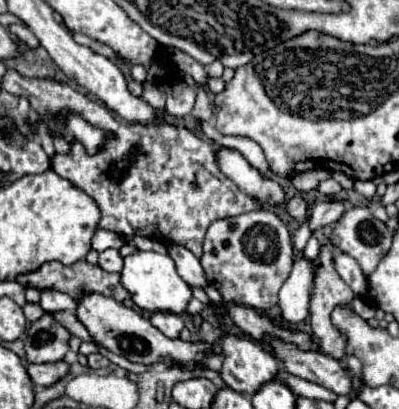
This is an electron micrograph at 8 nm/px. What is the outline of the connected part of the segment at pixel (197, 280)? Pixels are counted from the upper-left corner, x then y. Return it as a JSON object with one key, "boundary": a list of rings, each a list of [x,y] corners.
{"boundary":[[[170,244],[168,250],[170,250],[170,256],[176,262],[176,270],[184,282],[188,282],[192,288],[206,288],[208,286],[204,268],[194,254],[190,254],[184,246],[176,246],[176,244]]]}

